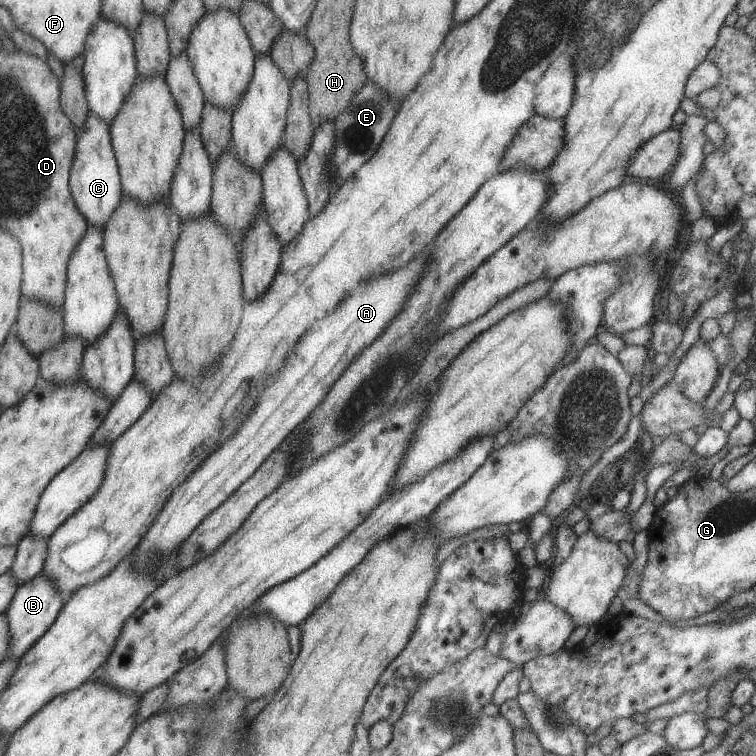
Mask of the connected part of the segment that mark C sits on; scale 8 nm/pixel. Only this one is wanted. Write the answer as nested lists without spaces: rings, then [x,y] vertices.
[[[87,114],[81,129],[77,129],[75,138],[75,154],[68,174],[68,186],[79,214],[87,220],[87,224],[102,228],[111,212],[117,208],[124,194],[120,184],[120,176],[112,149],[109,125],[97,116]]]

